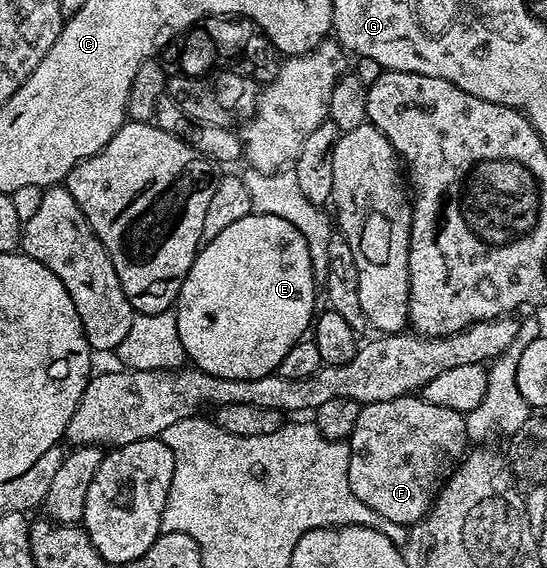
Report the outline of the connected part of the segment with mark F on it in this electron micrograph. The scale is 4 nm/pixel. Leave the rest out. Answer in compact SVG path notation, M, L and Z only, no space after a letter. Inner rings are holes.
M419 395L399 396L390 402L374 402L361 407L350 437L348 481L358 502L366 502L380 520L413 526L424 520L449 476L469 451L465 413L446 406L434 406Z

